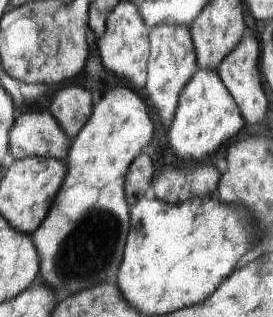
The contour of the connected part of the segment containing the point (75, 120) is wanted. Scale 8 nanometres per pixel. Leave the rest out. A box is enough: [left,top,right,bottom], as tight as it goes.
[49,85,92,141]

